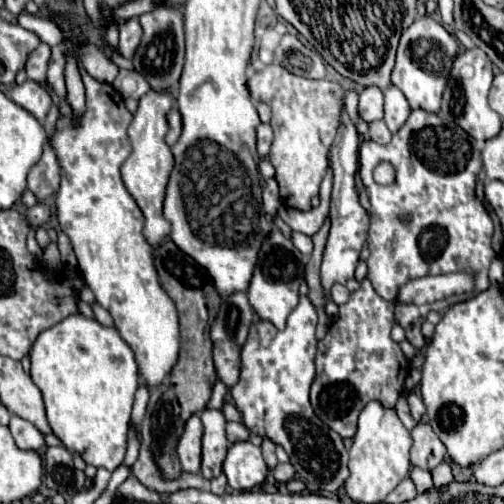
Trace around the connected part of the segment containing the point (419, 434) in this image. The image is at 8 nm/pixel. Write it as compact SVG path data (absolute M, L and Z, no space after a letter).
M419 423L411 431L411 437L413 437L413 447L411 447L411 465L413 467L431 471L445 459L447 455L445 445L441 443L441 439L437 439L431 425Z

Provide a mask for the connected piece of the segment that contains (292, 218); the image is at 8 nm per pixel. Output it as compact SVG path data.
M329 162L327 173L322 180L320 186L320 203L317 207L309 209L309 211L299 211L299 209L293 209L293 207L281 207L279 209L279 217L293 229L293 231L301 231L305 235L313 235L319 231L319 227L323 225L323 219L325 215L329 213L331 190L333 184L333 171Z

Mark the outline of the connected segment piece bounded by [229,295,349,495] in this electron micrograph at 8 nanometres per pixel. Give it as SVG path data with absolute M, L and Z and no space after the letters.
M305 295L299 297L299 305L287 317L285 329L277 329L273 323L263 321L263 319L253 323L251 329L249 329L247 343L241 349L241 375L239 375L239 381L229 391L233 395L233 401L235 401L237 409L243 415L245 427L255 435L269 437L271 441L283 445L285 453L291 459L291 465L297 471L297 475L311 489L325 491L325 493L333 495L333 493L337 493L339 487L343 487L343 483L349 477L349 469L347 469L349 451L345 449L343 439L335 431L325 427L325 423L321 423L315 417L313 407L309 403L309 387L311 387L311 381L315 377L315 349L317 349L315 325L317 325L317 309L311 303L311 299L305 297Z

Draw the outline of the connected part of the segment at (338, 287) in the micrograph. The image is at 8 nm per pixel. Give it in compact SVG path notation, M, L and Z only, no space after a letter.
M335 283L335 285L331 287L331 299L333 299L337 305L345 303L345 301L349 299L349 291L347 291L347 287L341 285L341 283Z

